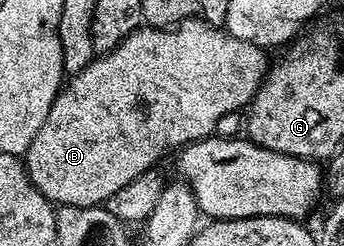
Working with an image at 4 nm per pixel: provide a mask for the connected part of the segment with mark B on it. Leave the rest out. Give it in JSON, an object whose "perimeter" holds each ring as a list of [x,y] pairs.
{"perimeter":[[[199,16],[186,18],[179,25],[171,27],[170,30],[150,28],[136,30],[108,54],[95,57],[81,73],[74,75],[60,89],[58,96],[53,100],[53,108],[49,108],[49,116],[45,116],[45,124],[41,124],[41,132],[37,132],[37,136],[33,136],[33,144],[29,144],[27,149],[25,165],[29,180],[56,207],[103,206],[109,200],[109,196],[113,196],[113,192],[125,188],[125,184],[129,184],[129,180],[137,180],[137,176],[141,176],[145,171],[156,169],[160,165],[158,162],[170,150],[178,152],[190,142],[202,142],[203,139],[212,137],[217,128],[217,120],[220,120],[221,116],[250,107],[252,100],[255,99],[255,93],[259,91],[259,85],[267,76],[269,69],[267,56],[269,54],[266,49],[258,47],[257,44],[249,44],[248,41],[237,40],[236,36],[227,34],[225,29],[211,26]]]}

